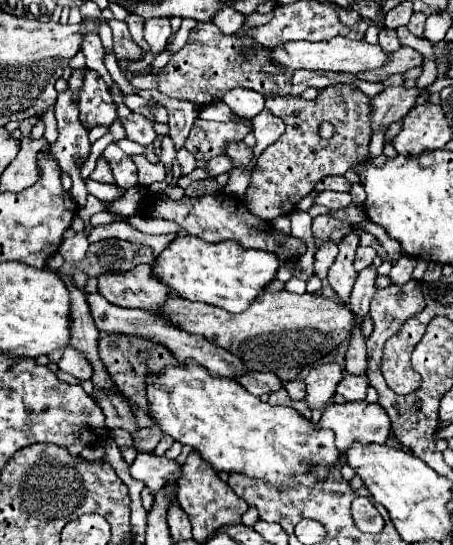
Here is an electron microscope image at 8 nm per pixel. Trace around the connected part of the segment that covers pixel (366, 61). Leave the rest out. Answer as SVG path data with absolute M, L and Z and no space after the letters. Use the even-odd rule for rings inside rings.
M336 36L328 42L288 42L284 46L272 48L272 56L278 64L286 66L288 70L334 70L334 72L350 72L362 74L366 70L382 68L390 62L390 52L382 50L380 44L368 44L366 40L350 40L344 36Z

